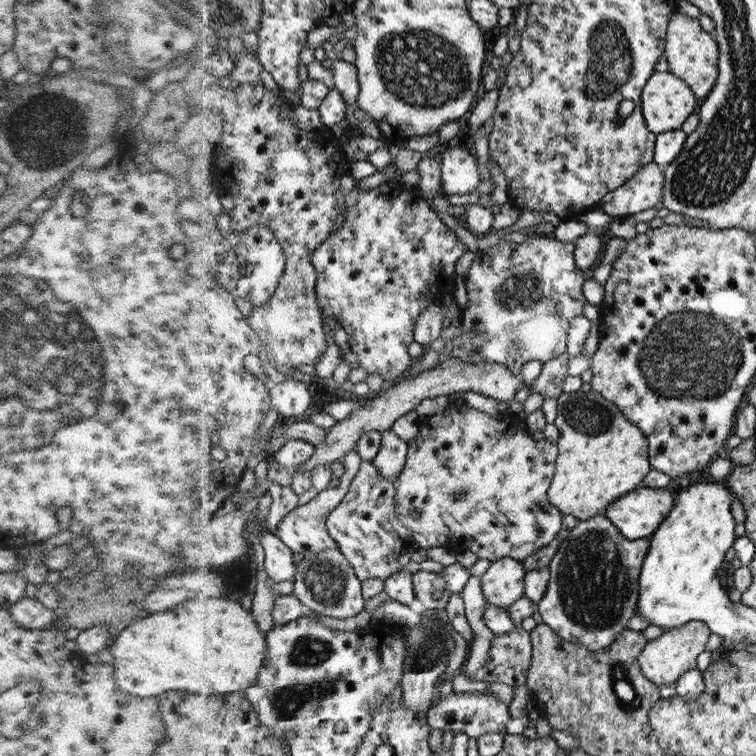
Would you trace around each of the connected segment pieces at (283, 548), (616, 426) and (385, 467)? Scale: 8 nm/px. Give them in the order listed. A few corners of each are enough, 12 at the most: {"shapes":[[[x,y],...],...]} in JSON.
{"shapes":[[[263,532],[265,565],[274,582],[295,580],[294,550]],[[564,393],[549,500],[579,521],[640,486],[645,433]],[[396,432],[382,434],[373,463],[396,482],[404,472],[408,441]]]}

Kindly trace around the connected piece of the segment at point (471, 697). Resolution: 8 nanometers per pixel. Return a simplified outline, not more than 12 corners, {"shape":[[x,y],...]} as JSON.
{"shape":[[452,692],[425,718],[478,739],[505,733],[508,705],[490,692]]}

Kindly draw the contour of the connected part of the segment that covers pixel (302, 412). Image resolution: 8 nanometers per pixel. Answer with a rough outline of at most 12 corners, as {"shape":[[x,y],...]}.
{"shape":[[295,375],[272,385],[273,408],[284,421],[306,416],[312,390]]}

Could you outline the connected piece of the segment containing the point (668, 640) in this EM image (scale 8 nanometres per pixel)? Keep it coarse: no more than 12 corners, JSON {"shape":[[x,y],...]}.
{"shape":[[708,625],[667,629],[637,656],[658,687],[696,669]]}

